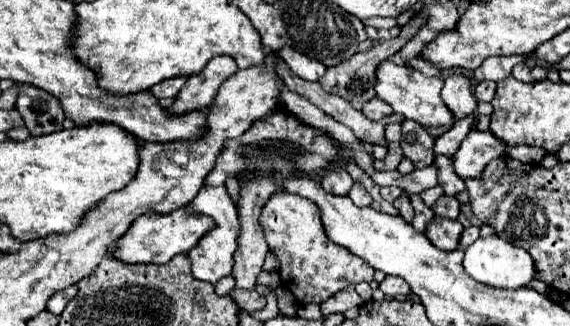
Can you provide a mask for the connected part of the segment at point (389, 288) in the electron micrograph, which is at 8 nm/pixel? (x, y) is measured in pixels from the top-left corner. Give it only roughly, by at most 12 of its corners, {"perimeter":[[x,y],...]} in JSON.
{"perimeter":[[386,276],[380,290],[390,296],[410,292],[406,282],[398,276]]}

